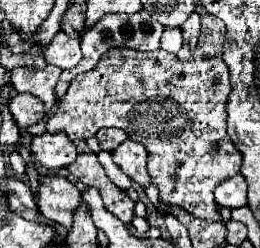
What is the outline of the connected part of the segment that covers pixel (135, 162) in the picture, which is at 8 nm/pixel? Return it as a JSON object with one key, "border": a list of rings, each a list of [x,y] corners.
{"border":[[[127,138],[117,150],[113,152],[113,162],[131,178],[135,180],[143,190],[151,184],[149,172],[147,172],[147,150],[141,142],[135,142]]]}

